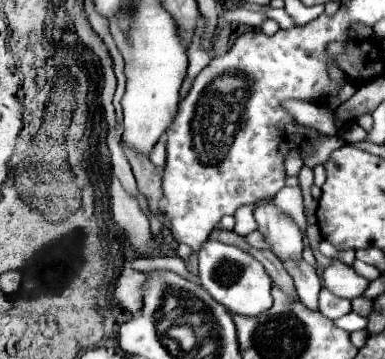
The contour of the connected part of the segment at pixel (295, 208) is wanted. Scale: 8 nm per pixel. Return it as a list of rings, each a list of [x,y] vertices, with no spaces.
[[[295,186],[295,188],[283,188],[281,192],[277,192],[279,198],[275,196],[273,202],[277,204],[277,208],[281,208],[285,214],[289,214],[297,226],[301,230],[307,228],[307,222],[305,222],[305,214],[303,214],[303,194],[301,194],[301,188]]]

